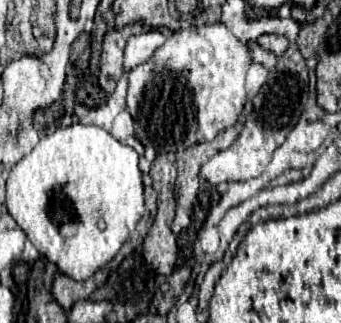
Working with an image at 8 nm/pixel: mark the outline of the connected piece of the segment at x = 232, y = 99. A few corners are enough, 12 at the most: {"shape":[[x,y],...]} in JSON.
{"shape":[[222,22],[128,74],[136,138],[184,152],[234,126],[252,56]]}

